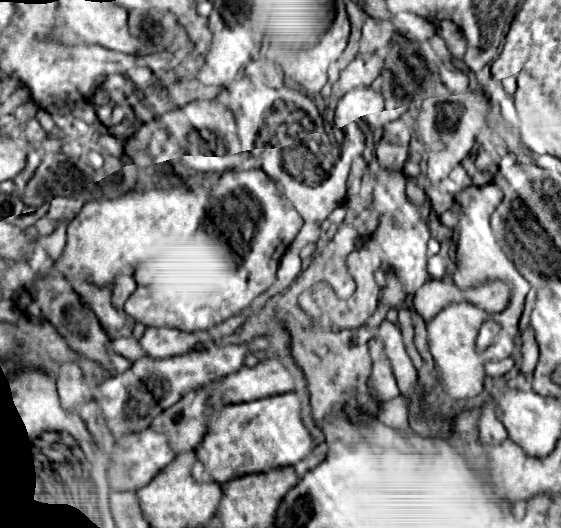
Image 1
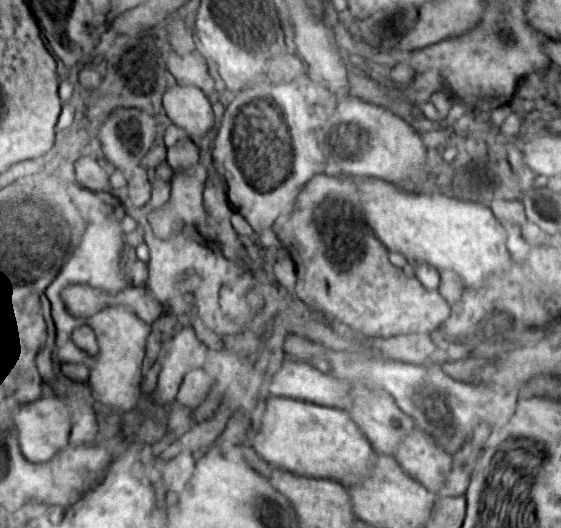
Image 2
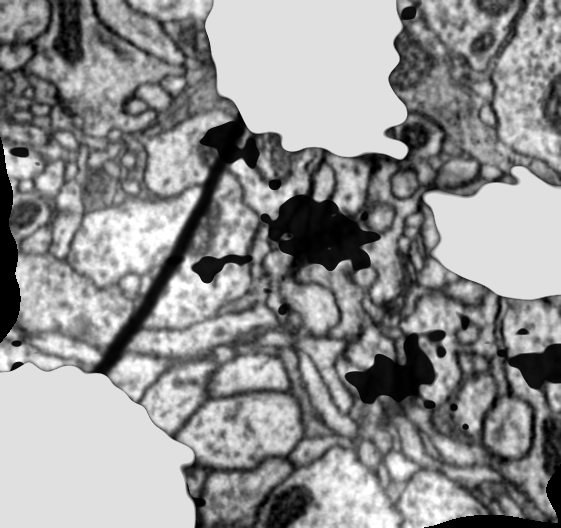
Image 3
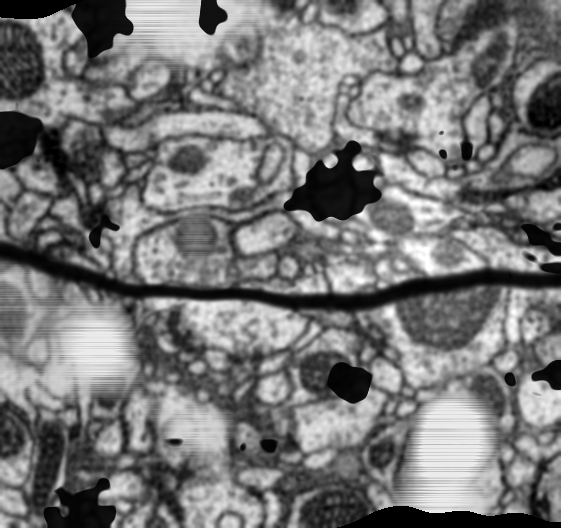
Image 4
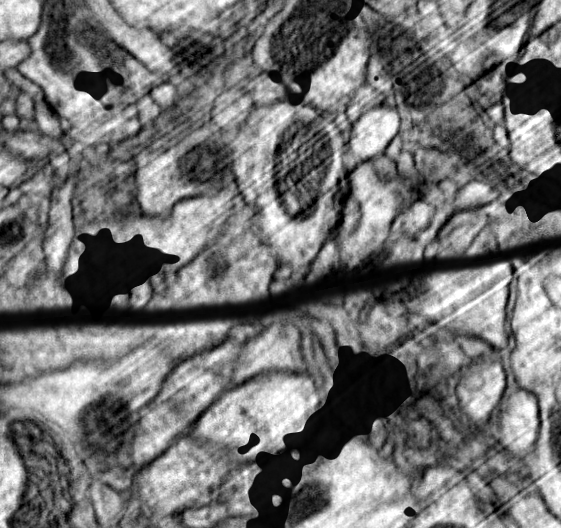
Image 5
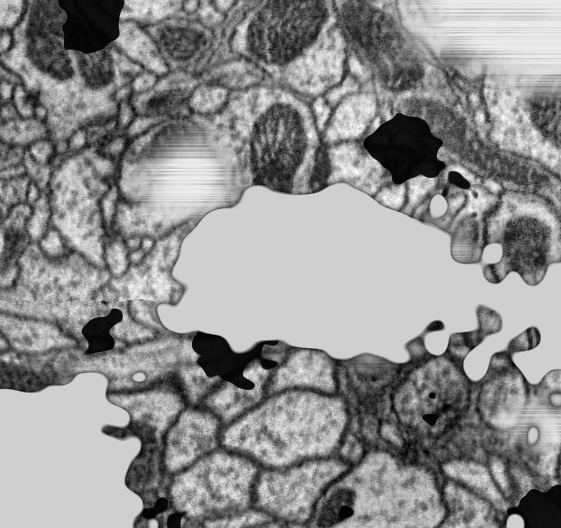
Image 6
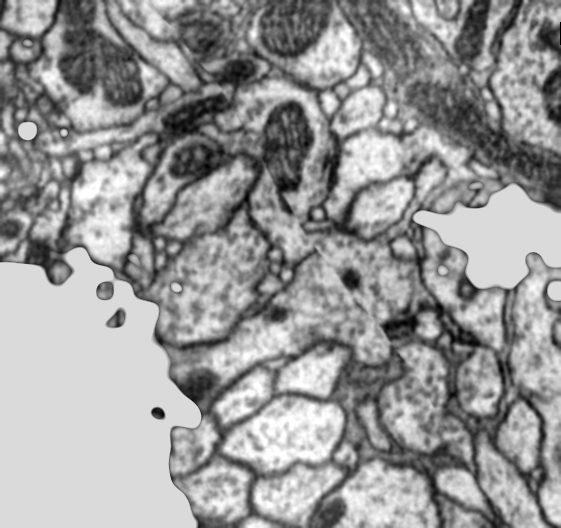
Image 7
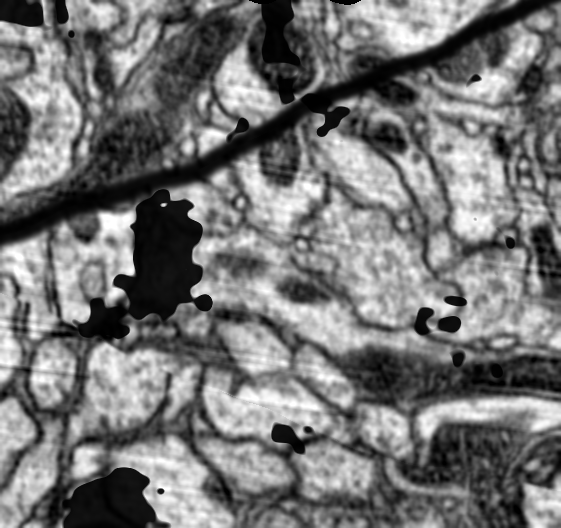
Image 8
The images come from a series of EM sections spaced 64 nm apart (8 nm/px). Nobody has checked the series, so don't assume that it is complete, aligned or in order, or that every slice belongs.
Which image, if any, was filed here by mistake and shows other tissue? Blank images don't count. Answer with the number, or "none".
4

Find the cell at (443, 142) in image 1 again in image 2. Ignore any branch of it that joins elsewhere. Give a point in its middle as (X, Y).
(127, 134)

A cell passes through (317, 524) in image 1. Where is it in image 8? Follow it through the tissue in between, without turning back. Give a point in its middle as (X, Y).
(155, 481)

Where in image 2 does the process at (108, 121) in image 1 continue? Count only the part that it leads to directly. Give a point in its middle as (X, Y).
(443, 102)

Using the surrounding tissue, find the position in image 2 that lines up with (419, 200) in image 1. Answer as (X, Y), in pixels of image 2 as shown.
(155, 206)

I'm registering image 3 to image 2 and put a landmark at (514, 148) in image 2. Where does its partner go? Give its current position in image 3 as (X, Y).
(60, 154)

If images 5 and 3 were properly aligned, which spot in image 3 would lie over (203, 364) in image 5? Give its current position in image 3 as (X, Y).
(189, 376)

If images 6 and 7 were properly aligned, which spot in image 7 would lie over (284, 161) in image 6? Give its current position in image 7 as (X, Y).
(295, 152)

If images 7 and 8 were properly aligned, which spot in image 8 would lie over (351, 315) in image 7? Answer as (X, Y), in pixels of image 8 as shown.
(225, 291)

